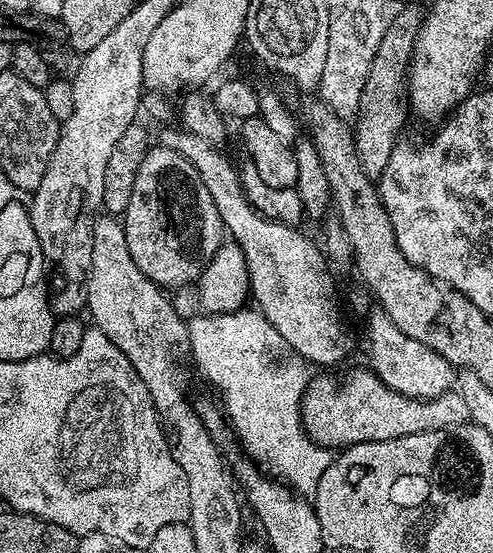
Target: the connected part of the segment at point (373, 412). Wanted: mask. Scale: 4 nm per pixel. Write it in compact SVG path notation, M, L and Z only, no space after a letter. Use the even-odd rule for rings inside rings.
M368 367L365 368L353 368L350 372L343 373L342 376L321 376L318 380L317 377L310 379L309 387L305 389L305 396L301 399L301 424L305 427L305 433L320 448L344 450L353 444L363 442L403 438L407 434L419 434L427 430L455 428L458 424L466 423L470 419L467 405L457 390L444 392L430 400L416 400L398 392L392 392L378 378L376 372Z

